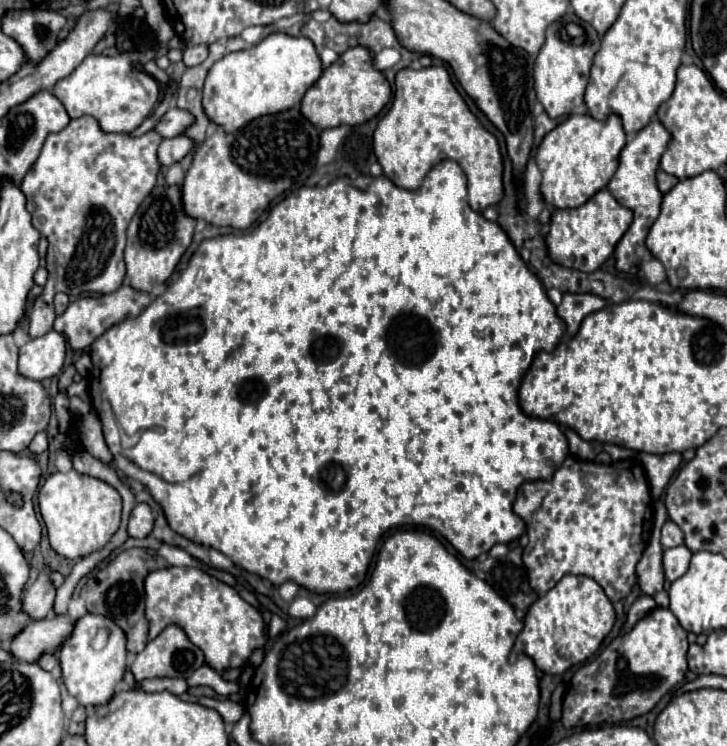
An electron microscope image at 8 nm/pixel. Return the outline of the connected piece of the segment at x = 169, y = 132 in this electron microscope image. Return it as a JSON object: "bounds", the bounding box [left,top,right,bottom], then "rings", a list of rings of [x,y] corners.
{"bounds":[156,108,194,138],"rings":[[[170,108],[162,120],[158,122],[156,130],[164,136],[164,138],[172,138],[182,134],[188,126],[194,124],[194,116],[188,110],[180,110],[180,108]]]}

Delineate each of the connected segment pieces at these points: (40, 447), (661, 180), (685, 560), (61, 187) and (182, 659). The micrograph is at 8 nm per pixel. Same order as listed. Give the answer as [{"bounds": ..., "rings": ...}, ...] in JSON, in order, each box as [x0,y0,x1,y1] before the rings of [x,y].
[{"bounds":[30,432,48,454],"rings":[[[38,432],[30,444],[30,452],[32,454],[40,454],[48,448],[48,438],[46,438],[46,432]]]},{"bounds":[658,170,678,192],"rings":[[[660,170],[658,172],[658,188],[660,188],[660,192],[670,192],[670,188],[672,186],[676,186],[678,184],[678,178],[676,176],[672,176],[672,174],[666,174],[664,170]]]},{"bounds":[664,546,692,582],"rings":[[[676,546],[676,548],[664,550],[664,574],[666,574],[666,580],[674,582],[682,574],[686,574],[686,570],[690,566],[690,558],[692,558],[692,552],[686,546]]]},{"bounds":[20,116,164,338],"rings":[[[80,116],[70,120],[66,128],[56,134],[50,134],[44,142],[44,148],[20,184],[20,190],[26,196],[26,208],[32,216],[34,228],[46,236],[48,254],[46,270],[48,282],[42,294],[34,300],[30,312],[30,336],[38,338],[52,330],[56,318],[52,298],[56,292],[66,292],[68,296],[78,292],[78,282],[85,282],[82,290],[97,294],[110,294],[122,286],[126,268],[124,268],[124,246],[126,246],[126,228],[130,218],[136,214],[142,198],[156,186],[158,176],[158,156],[156,150],[164,138],[150,130],[142,136],[130,134],[108,134],[100,128],[98,120],[92,116]]]},{"bounds":[130,624,204,682],"rings":[[[172,624],[172,626],[166,626],[164,632],[160,632],[154,640],[150,640],[146,644],[146,648],[134,656],[130,670],[132,670],[134,678],[138,682],[142,682],[142,680],[162,678],[162,676],[166,676],[166,678],[188,678],[200,666],[204,666],[202,650],[188,640],[186,632],[180,626]]]}]

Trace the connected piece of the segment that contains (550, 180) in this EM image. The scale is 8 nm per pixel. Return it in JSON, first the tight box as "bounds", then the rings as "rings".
{"bounds":[534,114,626,208],"rings":[[[588,114],[568,116],[560,122],[544,136],[534,158],[542,172],[540,192],[546,204],[554,208],[578,208],[598,190],[604,190],[618,168],[624,144],[626,132],[618,114],[610,114],[606,120],[594,120]]]}

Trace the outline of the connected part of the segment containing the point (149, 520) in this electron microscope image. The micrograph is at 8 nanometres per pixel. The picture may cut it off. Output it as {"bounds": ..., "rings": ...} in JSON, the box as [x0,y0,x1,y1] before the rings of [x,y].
{"bounds":[128,504,154,538],"rings":[[[136,504],[136,508],[132,510],[130,522],[128,522],[128,534],[132,538],[146,538],[152,532],[154,526],[154,518],[150,512],[148,504]]]}

